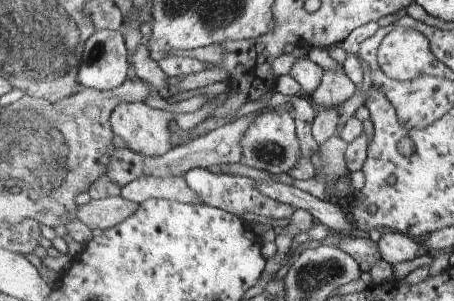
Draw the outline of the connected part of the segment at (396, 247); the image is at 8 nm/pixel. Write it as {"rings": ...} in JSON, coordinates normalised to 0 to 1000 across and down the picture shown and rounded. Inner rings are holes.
{"rings":[[[857,771],[844,777],[833,801],[839,854],[861,884],[870,874],[905,867],[923,847],[923,814],[910,801],[910,787],[883,771]]]}

